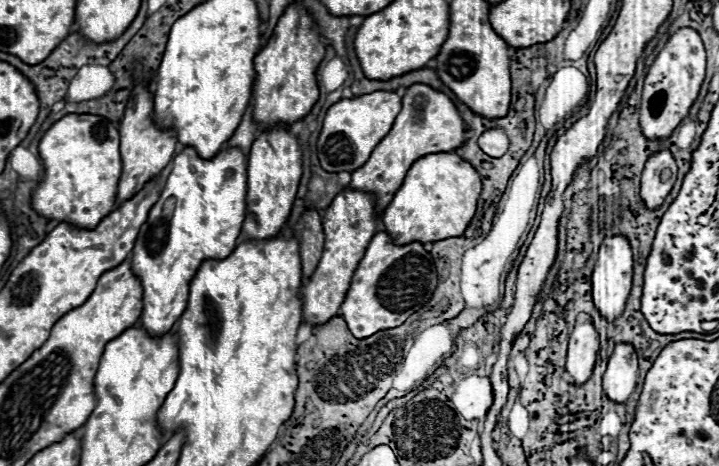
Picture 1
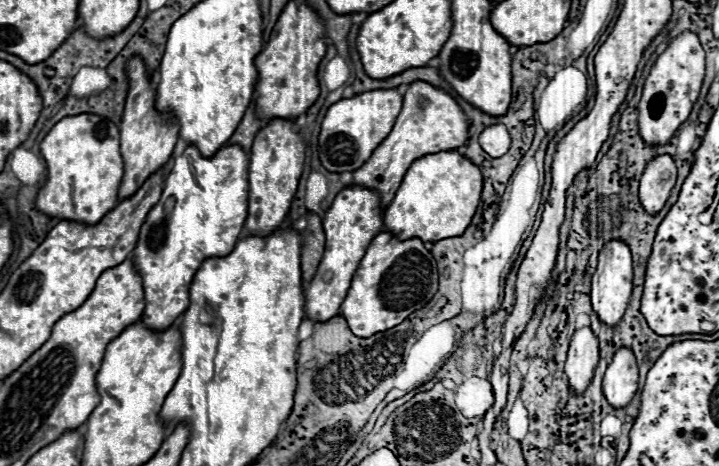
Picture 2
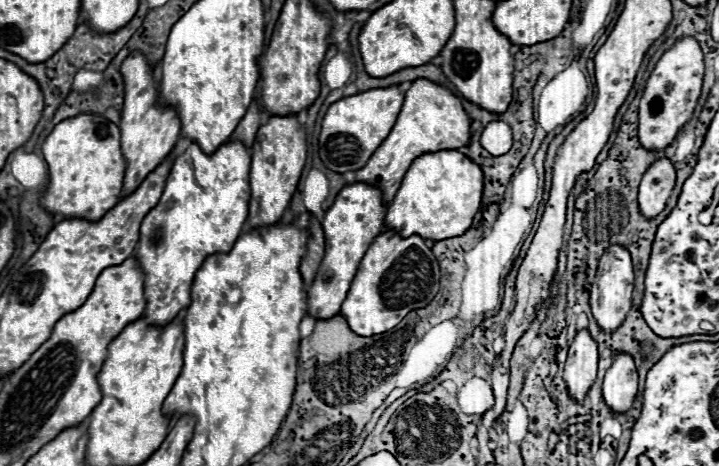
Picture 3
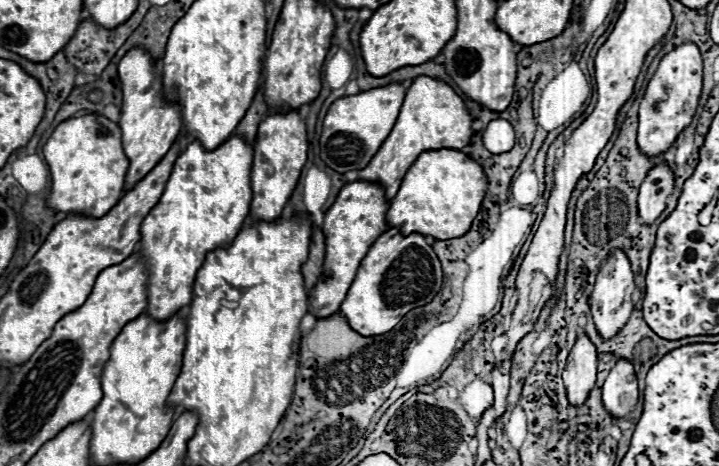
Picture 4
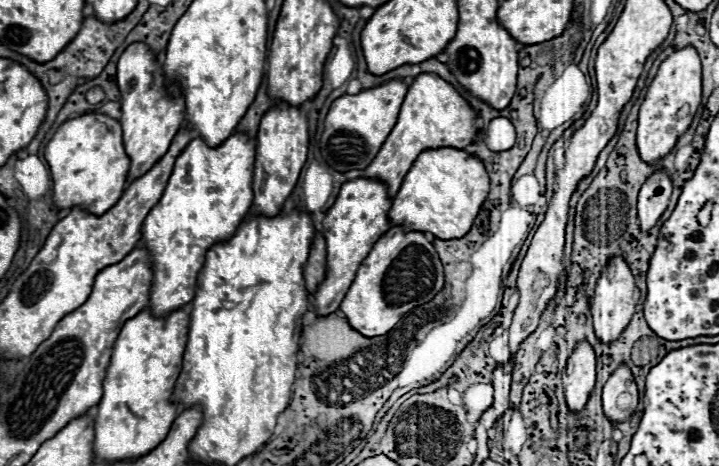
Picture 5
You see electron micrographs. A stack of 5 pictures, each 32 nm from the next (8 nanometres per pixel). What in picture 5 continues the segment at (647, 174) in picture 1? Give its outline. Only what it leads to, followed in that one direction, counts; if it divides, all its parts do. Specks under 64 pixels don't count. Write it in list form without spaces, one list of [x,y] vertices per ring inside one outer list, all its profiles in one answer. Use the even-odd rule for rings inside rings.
[[[658,170],[646,180],[638,196],[638,220],[642,232],[648,232],[656,226],[660,216],[666,212],[670,194],[672,194],[672,182],[664,172]]]

